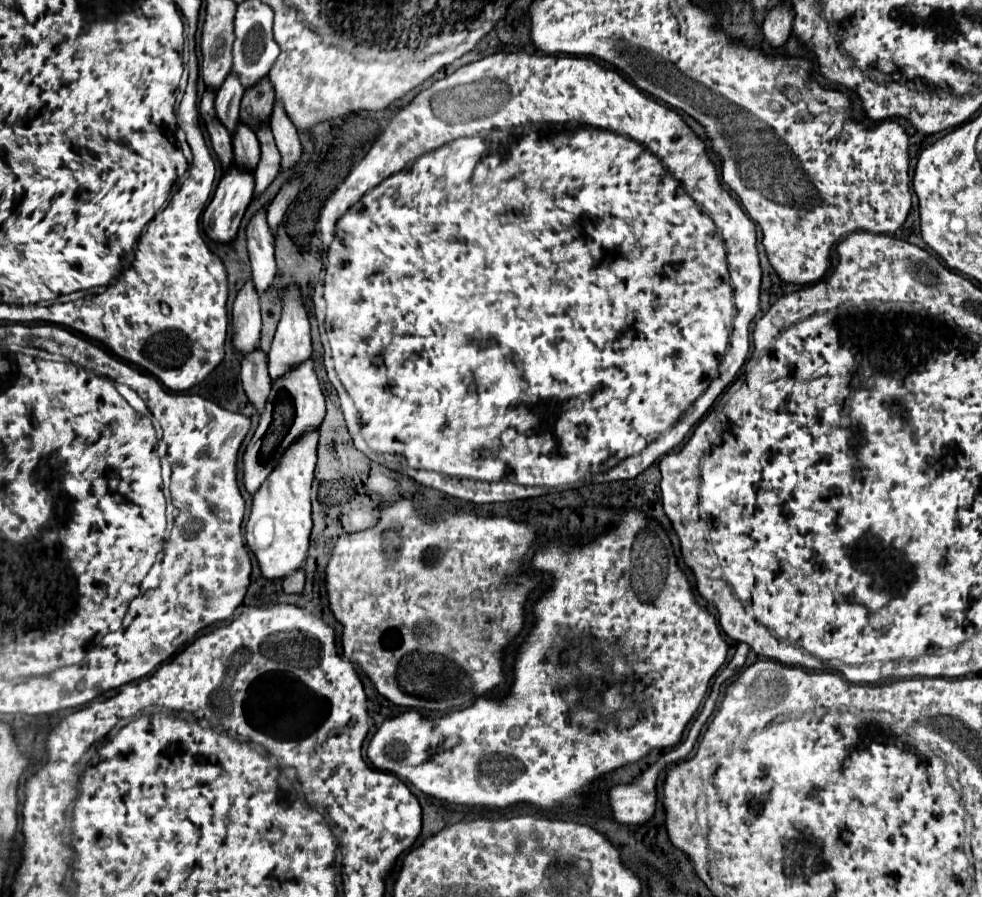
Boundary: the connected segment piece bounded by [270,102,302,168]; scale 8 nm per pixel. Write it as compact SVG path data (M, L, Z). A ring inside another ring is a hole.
M280 102L274 104L270 128L272 128L272 134L274 134L276 146L282 154L282 168L292 168L302 154L302 146L300 146L300 140L298 140L298 130L292 124L292 120L288 118L288 114L284 114Z

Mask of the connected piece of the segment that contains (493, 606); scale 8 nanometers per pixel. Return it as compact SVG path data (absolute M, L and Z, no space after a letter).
M398 500L392 506L382 510L382 518L374 528L348 534L336 542L334 554L328 562L326 568L326 586L328 586L328 600L330 600L330 610L334 612L334 618L344 626L342 632L342 648L344 648L344 658L350 662L358 662L370 680L374 682L376 690L388 698L390 702L406 708L416 708L424 712L444 712L448 708L456 706L466 706L470 704L476 696L490 694L496 686L504 682L502 674L502 648L512 639L520 634L525 622L524 602L528 592L540 584L540 578L526 578L522 574L520 562L530 548L534 540L534 528L526 526L522 522L512 522L504 516L474 516L474 514L446 514L444 518L432 518L426 520L420 516L410 500Z

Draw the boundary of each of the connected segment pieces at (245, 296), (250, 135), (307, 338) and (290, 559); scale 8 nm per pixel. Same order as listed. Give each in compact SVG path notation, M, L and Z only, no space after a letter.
M248 280L236 300L234 300L234 308L232 308L232 330L234 330L234 338L232 344L242 352L252 352L254 348L258 348L258 340L260 340L260 294L254 286L252 280Z
M244 122L238 124L234 136L232 136L232 146L234 146L234 160L240 166L246 168L256 168L256 162L260 160L260 146L256 140L256 134L250 126Z
M298 284L284 286L282 294L282 318L278 322L278 330L272 342L272 348L268 352L268 362L270 362L270 378L280 378L284 370L296 368L300 362L312 356L312 336L310 336L310 316L304 306L304 296L300 294Z
M310 430L298 436L286 452L276 462L270 476L262 482L258 492L254 494L252 512L246 524L246 542L254 550L262 576L268 580L286 578L294 570L298 570L308 552L308 538L312 530L310 518L310 488L312 474L316 466L316 450L318 450L320 430Z

